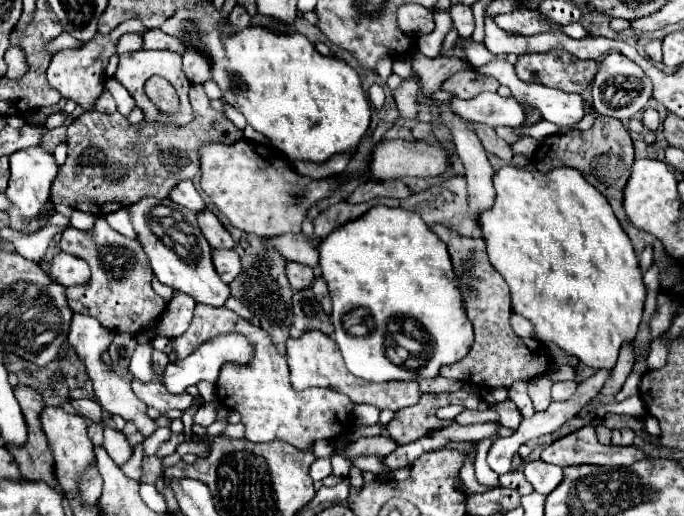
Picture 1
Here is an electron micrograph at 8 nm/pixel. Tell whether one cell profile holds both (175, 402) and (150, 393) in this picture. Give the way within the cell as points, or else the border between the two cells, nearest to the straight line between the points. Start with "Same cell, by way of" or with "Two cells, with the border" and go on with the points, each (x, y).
Same cell, by way of (161, 396)

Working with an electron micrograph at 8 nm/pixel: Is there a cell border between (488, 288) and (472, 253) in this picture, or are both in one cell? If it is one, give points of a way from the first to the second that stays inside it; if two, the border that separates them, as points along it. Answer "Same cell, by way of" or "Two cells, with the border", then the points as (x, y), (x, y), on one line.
Same cell, by way of (480, 272)

